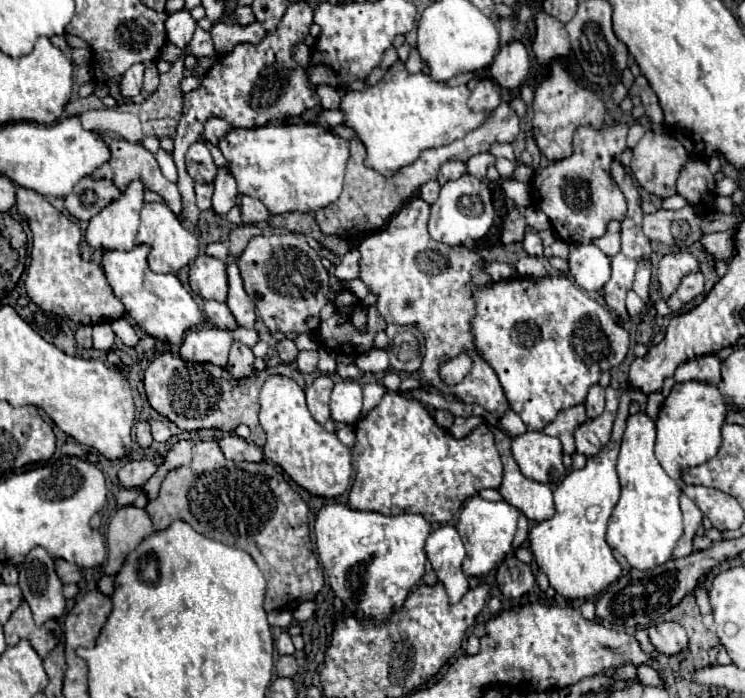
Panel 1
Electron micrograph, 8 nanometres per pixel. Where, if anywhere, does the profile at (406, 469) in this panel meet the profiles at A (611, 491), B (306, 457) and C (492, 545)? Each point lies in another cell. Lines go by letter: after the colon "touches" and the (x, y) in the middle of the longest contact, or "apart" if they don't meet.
A: apart
B: touches (353, 472)
C: touches (467, 499)

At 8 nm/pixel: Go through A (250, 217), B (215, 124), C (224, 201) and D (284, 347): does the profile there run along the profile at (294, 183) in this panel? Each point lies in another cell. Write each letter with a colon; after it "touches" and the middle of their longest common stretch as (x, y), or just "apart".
A: touches (260, 201)
B: touches (225, 135)
C: touches (234, 179)
D: apart

